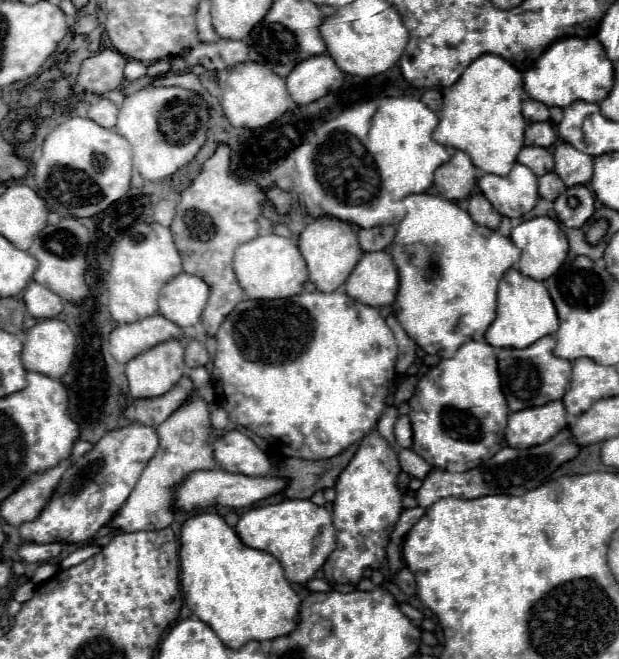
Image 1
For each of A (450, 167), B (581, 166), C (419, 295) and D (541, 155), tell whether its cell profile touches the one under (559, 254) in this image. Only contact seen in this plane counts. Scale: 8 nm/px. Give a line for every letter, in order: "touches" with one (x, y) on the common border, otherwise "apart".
A: apart
B: apart
C: touches (517, 247)
D: apart

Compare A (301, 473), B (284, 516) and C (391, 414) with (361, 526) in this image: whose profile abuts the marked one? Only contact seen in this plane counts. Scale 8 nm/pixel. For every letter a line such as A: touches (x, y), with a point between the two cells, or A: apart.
A: touches (346, 465)
B: touches (335, 537)
C: touches (384, 438)

